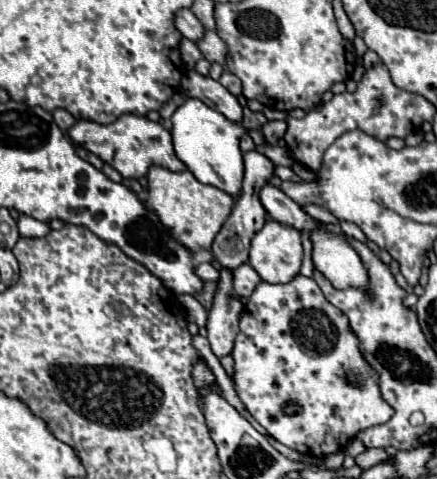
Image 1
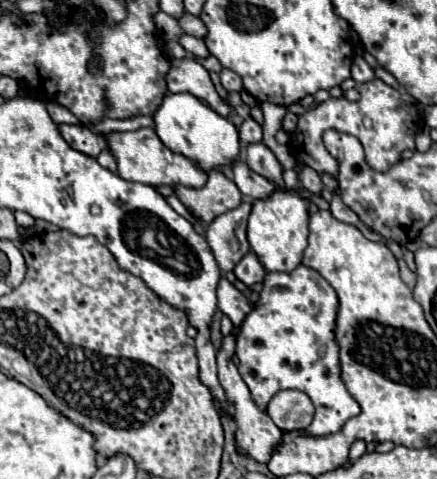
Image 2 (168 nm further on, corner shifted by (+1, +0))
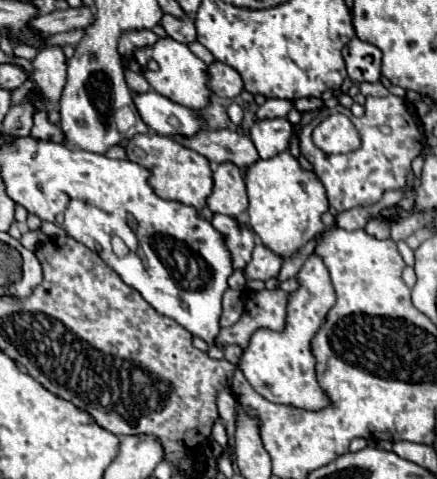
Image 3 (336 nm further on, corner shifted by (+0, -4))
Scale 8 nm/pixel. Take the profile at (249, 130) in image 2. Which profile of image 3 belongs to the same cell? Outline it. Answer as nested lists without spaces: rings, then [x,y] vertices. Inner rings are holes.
[[[269,98],[263,106],[259,106],[257,118],[277,118],[277,116],[287,116],[291,108],[293,108],[293,102],[285,102],[285,100],[279,100],[279,98]]]

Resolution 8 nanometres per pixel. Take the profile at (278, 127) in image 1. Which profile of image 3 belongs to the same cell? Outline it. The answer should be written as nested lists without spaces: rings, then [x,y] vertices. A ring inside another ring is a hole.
[[[299,98],[295,102],[295,110],[299,110],[301,114],[303,112],[313,112],[313,110],[317,110],[321,106],[323,106],[323,100],[321,98]]]

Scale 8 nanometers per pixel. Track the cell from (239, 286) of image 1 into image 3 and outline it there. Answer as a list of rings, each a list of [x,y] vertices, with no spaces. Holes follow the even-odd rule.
[[[257,244],[251,262],[245,266],[245,272],[249,280],[269,280],[279,274],[281,264],[283,258],[279,254],[273,254],[273,250],[269,250],[267,246]]]

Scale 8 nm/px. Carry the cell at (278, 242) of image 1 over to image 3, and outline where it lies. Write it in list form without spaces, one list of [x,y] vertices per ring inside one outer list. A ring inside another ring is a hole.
[[[281,152],[267,160],[257,160],[245,170],[245,186],[249,196],[249,224],[261,242],[283,258],[295,254],[317,232],[327,228],[321,216],[329,212],[329,200],[323,182],[315,172],[305,170],[289,152]]]

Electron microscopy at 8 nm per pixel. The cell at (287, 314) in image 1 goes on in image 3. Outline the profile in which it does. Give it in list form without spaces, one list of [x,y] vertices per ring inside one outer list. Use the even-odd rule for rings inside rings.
[[[311,254],[301,272],[297,274],[301,284],[299,290],[291,292],[291,300],[287,306],[287,326],[283,332],[273,330],[257,330],[251,336],[247,350],[243,352],[239,366],[247,378],[247,382],[267,400],[275,404],[291,404],[305,410],[321,410],[329,404],[327,396],[317,384],[315,378],[315,358],[311,354],[311,338],[319,330],[325,320],[325,314],[335,302],[335,292],[331,286],[329,272],[321,256]]]

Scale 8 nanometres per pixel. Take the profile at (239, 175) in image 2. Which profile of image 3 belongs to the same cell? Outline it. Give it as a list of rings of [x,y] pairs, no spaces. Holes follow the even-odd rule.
[[[201,128],[197,134],[193,134],[189,138],[185,138],[181,134],[175,134],[171,138],[181,142],[183,146],[203,154],[209,162],[215,162],[215,164],[233,162],[239,168],[247,168],[259,158],[249,136],[229,130],[229,128],[225,128],[225,130]]]

